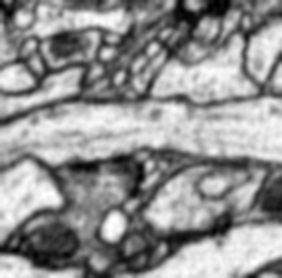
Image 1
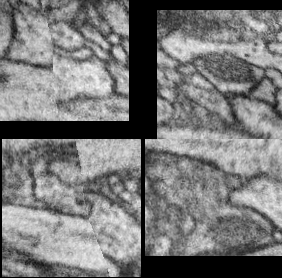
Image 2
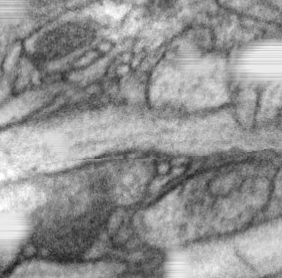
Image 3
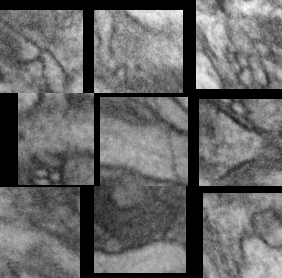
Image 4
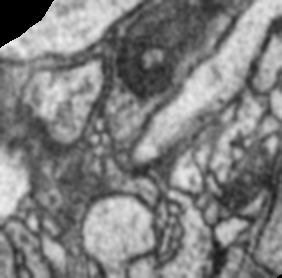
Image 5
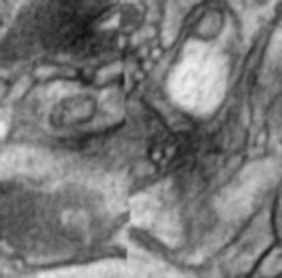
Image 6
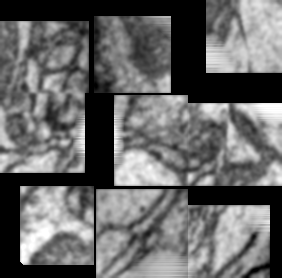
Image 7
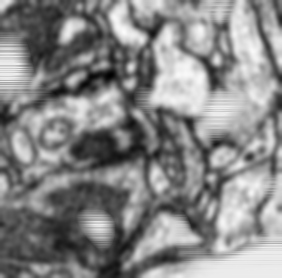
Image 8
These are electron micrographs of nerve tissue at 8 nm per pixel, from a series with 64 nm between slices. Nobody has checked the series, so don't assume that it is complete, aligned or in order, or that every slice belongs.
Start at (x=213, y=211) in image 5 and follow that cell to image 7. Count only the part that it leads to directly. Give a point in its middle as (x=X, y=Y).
(x=5, y=160)

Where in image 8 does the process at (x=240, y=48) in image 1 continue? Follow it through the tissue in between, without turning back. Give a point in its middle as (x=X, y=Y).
(x=182, y=85)

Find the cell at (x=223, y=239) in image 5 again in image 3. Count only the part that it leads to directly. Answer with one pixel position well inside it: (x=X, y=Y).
(x=105, y=12)

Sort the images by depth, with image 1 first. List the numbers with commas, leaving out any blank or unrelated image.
1, 2, 3, 4, 5, 6, 7, 8

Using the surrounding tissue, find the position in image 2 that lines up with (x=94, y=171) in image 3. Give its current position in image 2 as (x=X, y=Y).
(x=202, y=172)

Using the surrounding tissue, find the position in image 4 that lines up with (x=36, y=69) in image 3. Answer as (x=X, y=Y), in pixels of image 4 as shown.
(x=27, y=71)

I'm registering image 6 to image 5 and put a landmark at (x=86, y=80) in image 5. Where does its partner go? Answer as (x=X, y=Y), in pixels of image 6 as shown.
(x=137, y=211)

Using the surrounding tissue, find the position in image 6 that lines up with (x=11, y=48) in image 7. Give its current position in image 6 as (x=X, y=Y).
(x=19, y=58)

